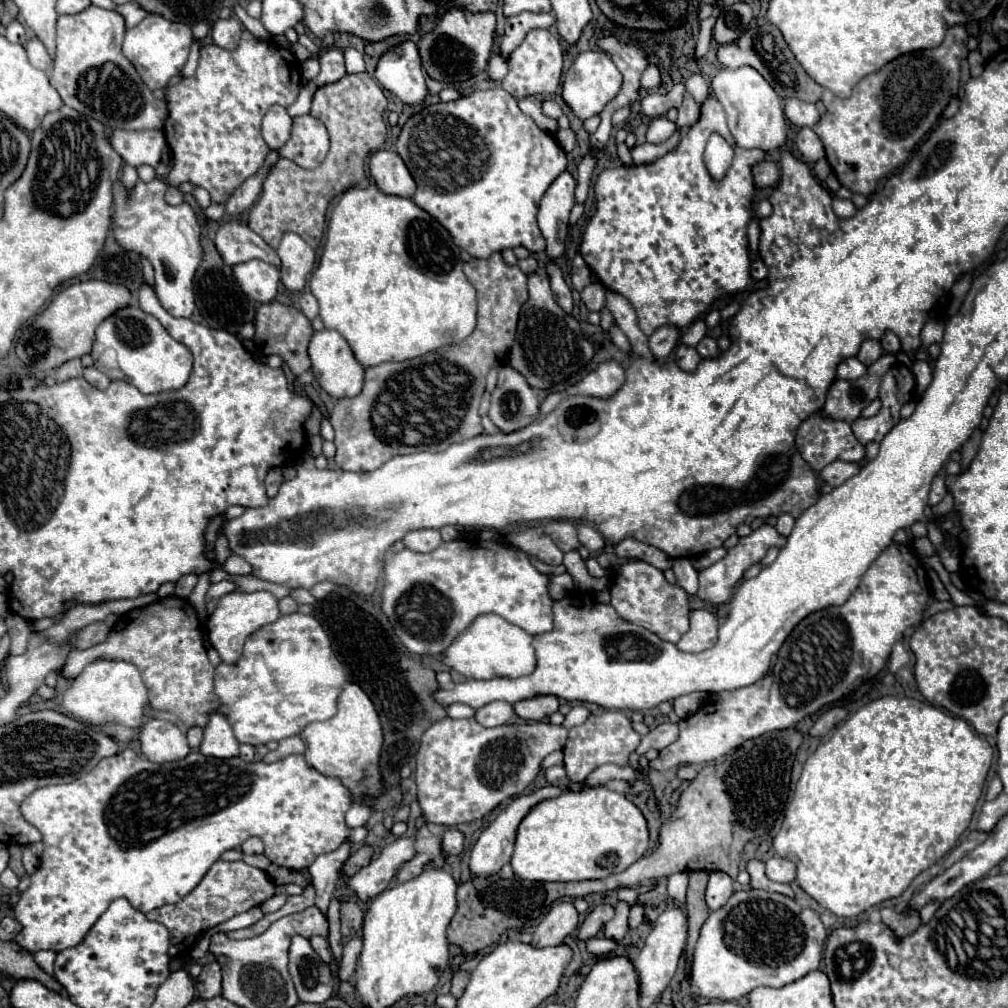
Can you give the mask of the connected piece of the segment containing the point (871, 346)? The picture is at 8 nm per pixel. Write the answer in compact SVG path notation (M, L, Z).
M865 340L863 344L861 344L861 350L859 350L859 354L857 354L857 358L861 358L861 362L865 362L867 366L869 364L873 364L879 356L883 354L883 348L881 348L881 342L879 340Z

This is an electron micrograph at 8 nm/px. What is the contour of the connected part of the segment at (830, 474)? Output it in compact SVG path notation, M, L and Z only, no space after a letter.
M837 460L837 462L831 462L829 466L825 466L819 476L831 484L831 486L841 486L845 480L849 480L851 476L855 476L857 472L861 470L861 464L857 462L843 462L843 460Z

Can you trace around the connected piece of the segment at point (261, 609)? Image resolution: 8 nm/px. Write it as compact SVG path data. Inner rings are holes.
M231 592L231 594L225 594L215 612L209 616L209 622L207 622L207 636L209 636L209 644L219 652L221 660L225 664L235 664L241 656L241 650L243 650L243 642L247 636L251 636L255 630L259 630L261 626L269 624L269 622L275 622L279 618L279 608L277 608L277 598L269 592Z

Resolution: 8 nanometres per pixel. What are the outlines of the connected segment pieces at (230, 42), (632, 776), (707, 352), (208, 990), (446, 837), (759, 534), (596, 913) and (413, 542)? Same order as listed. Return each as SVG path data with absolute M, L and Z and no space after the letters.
M231 16L227 20L217 20L213 24L213 30L211 30L211 36L213 36L213 42L225 50L235 50L239 46L239 38L241 38L241 32L243 32L243 26L241 22Z
M603 764L603 766L595 768L583 780L583 786L593 788L593 786L603 786L609 780L627 780L627 782L631 782L631 780L637 780L637 778L643 778L643 774L639 770L635 770L631 764L625 764L625 766L619 766L619 764Z
M705 336L705 338L695 346L695 350L697 350L703 358L713 358L713 356L717 356L717 354L719 354L717 342L715 342L713 338L709 338L709 336Z
M209 962L203 966L201 978L197 978L197 990L201 998L215 998L221 994L221 966L219 962Z
M447 830L443 834L443 850L449 854L459 854L463 850L463 834L459 830Z
M761 526L761 528L757 528L751 536L739 538L737 546L731 548L725 558L721 558L721 560L715 562L713 566L703 568L703 570L699 572L699 592L697 592L697 596L699 596L701 600L705 600L705 602L711 602L711 604L723 604L723 602L727 602L727 600L733 596L733 588L735 588L737 582L743 578L745 570L747 570L749 566L757 564L757 562L767 554L767 550L769 550L771 546L779 546L779 548L781 548L783 544L785 544L785 538L783 538L781 534L777 534L777 530L771 528L771 526Z
M599 904L595 908L591 908L585 916L585 920L581 922L579 926L579 932L577 932L577 940L589 940L593 938L605 922L609 922L613 918L613 906L609 904Z
M427 528L427 530L413 530L413 532L405 534L403 542L413 552L429 552L429 550L435 550L437 546L441 546L443 540L441 540L439 530Z

